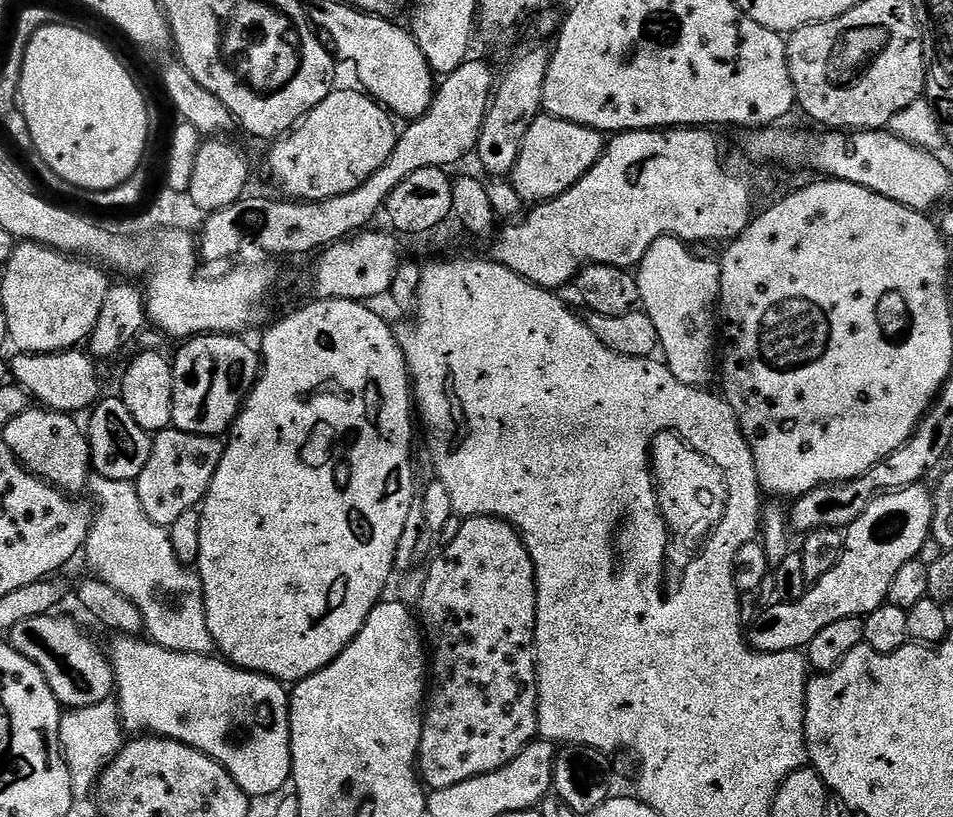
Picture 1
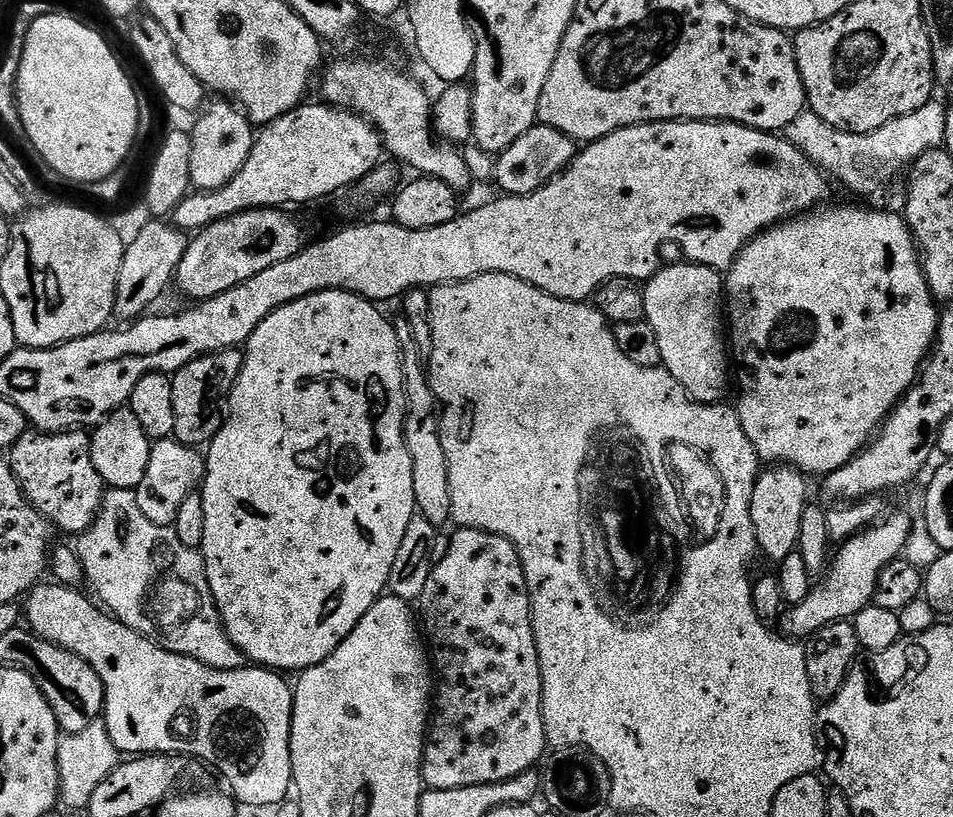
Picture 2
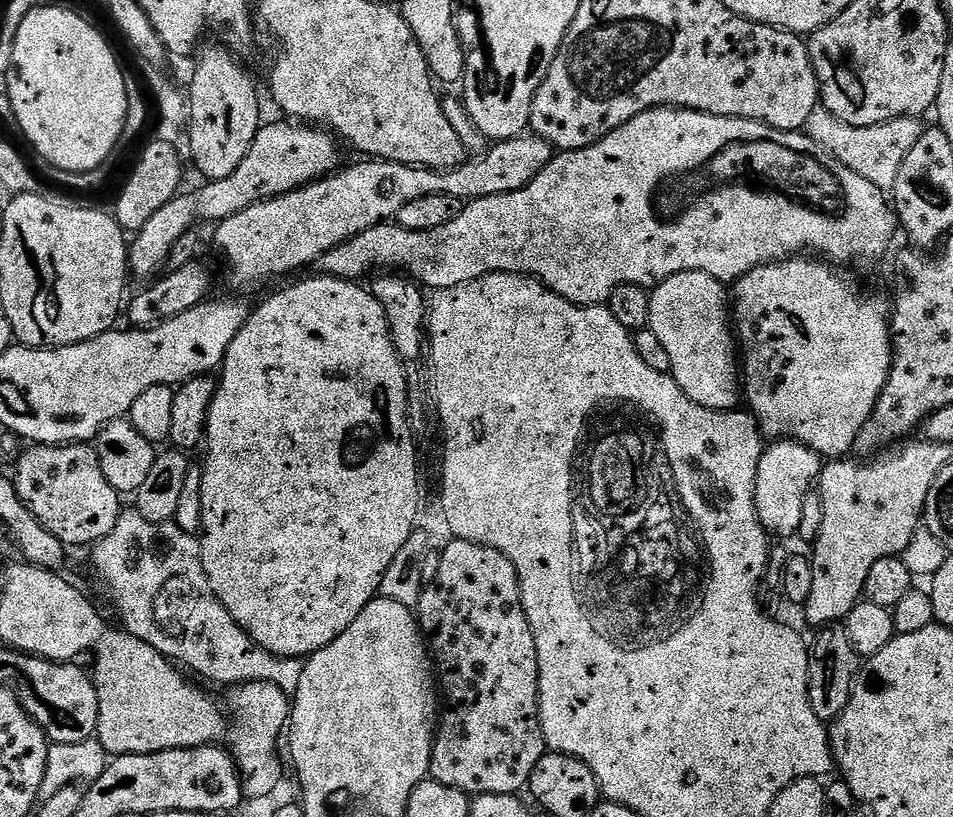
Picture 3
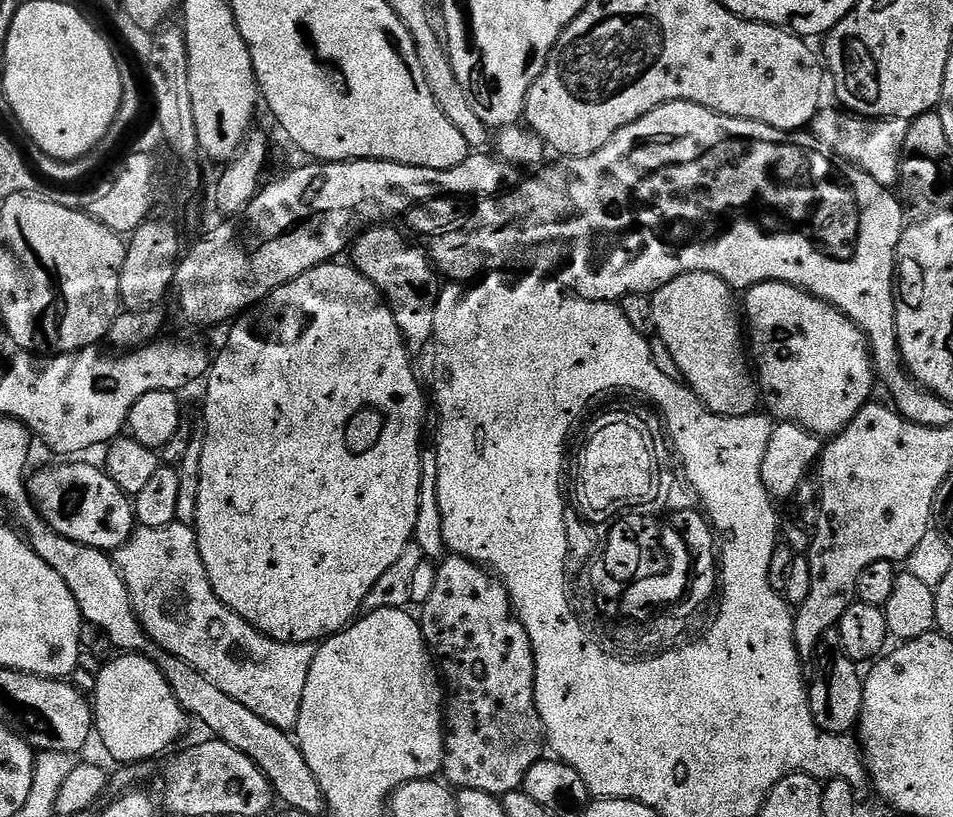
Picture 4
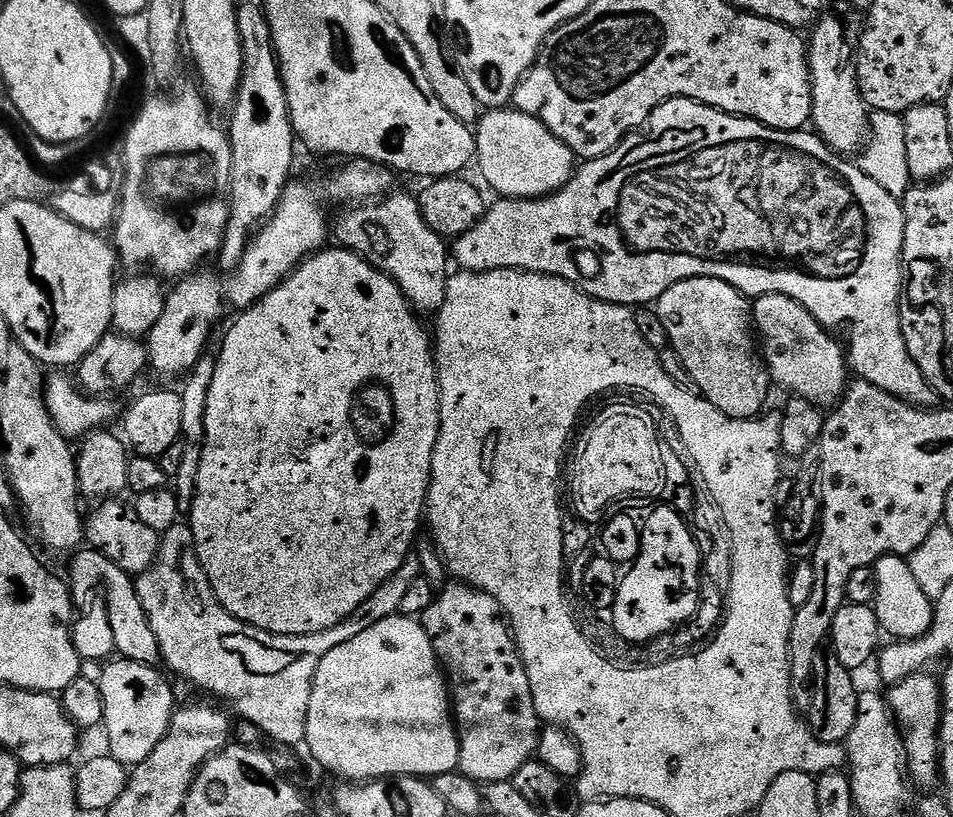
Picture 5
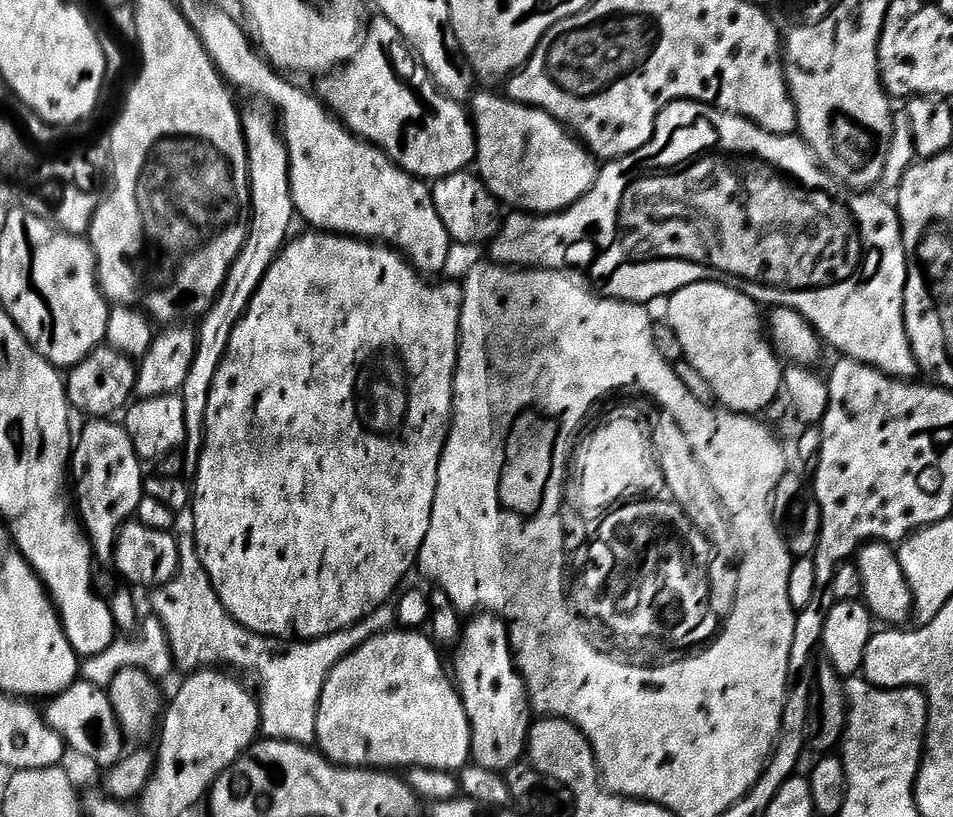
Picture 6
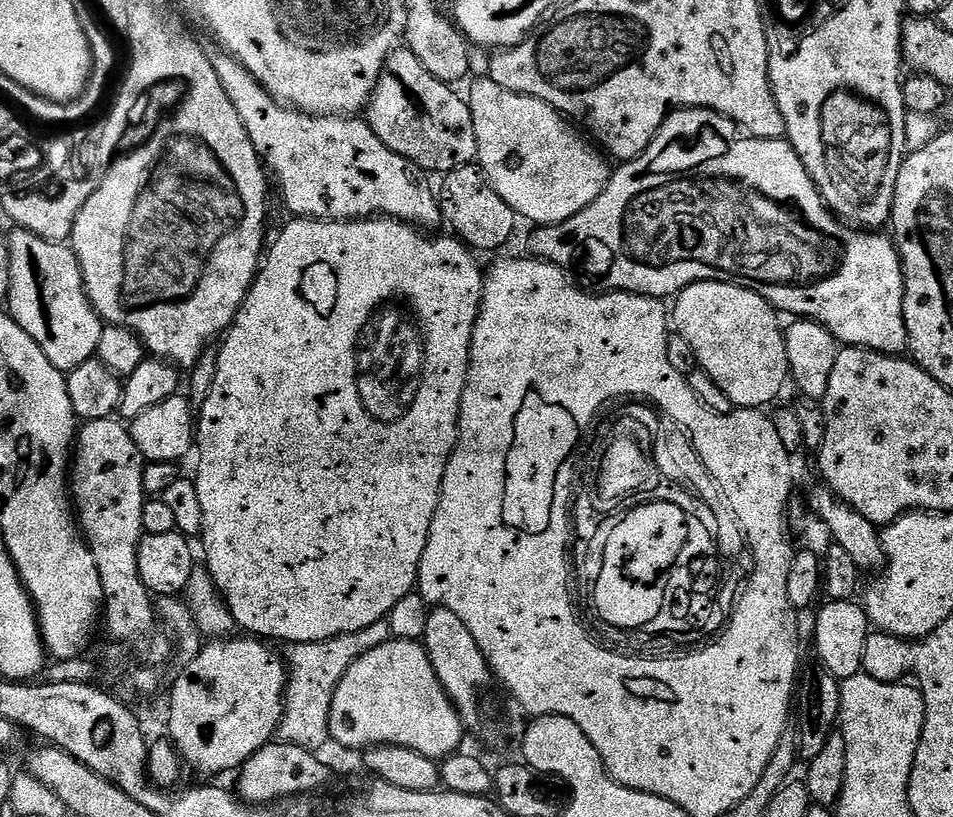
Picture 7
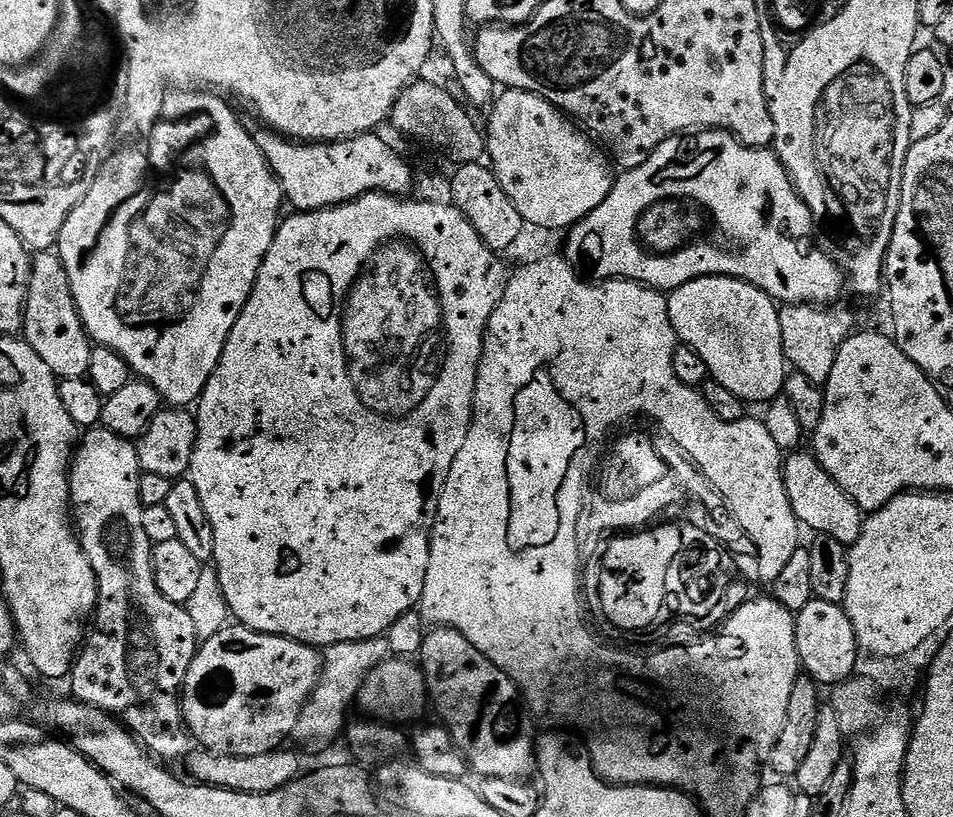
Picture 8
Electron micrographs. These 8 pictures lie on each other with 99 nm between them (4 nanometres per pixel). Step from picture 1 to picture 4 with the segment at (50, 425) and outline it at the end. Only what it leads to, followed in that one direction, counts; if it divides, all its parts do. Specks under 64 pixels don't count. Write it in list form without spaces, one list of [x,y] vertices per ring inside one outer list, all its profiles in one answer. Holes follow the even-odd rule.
[[[56,462],[53,468],[33,471],[28,480],[28,494],[37,512],[54,531],[70,542],[115,553],[127,544],[137,527],[133,501],[108,476],[103,467],[80,462]]]

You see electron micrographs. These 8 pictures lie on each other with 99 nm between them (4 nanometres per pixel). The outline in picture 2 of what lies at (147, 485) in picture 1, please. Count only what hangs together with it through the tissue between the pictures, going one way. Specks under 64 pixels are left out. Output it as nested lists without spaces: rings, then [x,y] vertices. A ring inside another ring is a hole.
[[[175,438],[157,440],[153,443],[146,475],[134,490],[138,506],[142,509],[142,514],[150,518],[150,522],[175,525],[182,502],[186,502],[188,495],[201,487],[206,460],[201,453],[199,456],[196,452],[199,451],[195,447],[180,444]]]

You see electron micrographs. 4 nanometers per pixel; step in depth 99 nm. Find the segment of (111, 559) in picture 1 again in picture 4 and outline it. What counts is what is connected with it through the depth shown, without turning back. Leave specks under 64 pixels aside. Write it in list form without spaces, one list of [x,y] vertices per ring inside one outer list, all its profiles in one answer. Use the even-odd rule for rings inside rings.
[[[177,523],[167,524],[161,528],[137,527],[133,531],[132,537],[129,538],[127,544],[123,544],[122,547],[116,549],[114,559],[116,561],[116,569],[122,574],[122,582],[126,582],[126,590],[130,594],[130,602],[134,606],[138,622],[144,627],[144,633],[159,648],[166,650],[170,654],[174,654],[182,662],[194,666],[194,670],[198,670],[198,674],[210,678],[210,682],[214,682],[214,686],[218,686],[218,690],[222,690],[222,694],[230,694],[230,698],[234,698],[234,702],[242,702],[242,706],[246,706],[246,710],[254,710],[254,714],[258,714],[258,718],[270,722],[270,726],[278,726],[285,730],[295,729],[300,707],[302,706],[302,694],[306,690],[306,678],[310,674],[310,666],[316,657],[317,645],[283,644],[277,640],[272,640],[270,637],[262,635],[254,626],[247,624],[238,614],[231,612],[214,594],[212,583],[206,574],[206,566],[202,562],[202,554],[198,550],[195,527]]]

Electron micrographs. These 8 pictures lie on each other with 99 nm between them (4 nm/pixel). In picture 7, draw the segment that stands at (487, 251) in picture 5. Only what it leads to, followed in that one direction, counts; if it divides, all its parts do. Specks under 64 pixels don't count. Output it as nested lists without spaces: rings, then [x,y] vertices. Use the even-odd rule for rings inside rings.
[[[678,108],[669,112],[658,134],[641,156],[621,163],[617,168],[620,169],[617,172],[615,169],[609,175],[608,184],[602,190],[602,194],[598,194],[598,198],[594,198],[594,202],[586,206],[586,210],[574,214],[574,218],[570,218],[565,224],[550,224],[535,229],[536,233],[528,240],[533,257],[558,265],[575,277],[581,285],[592,290],[633,292],[639,296],[675,298],[680,295],[683,288],[689,288],[692,284],[700,283],[701,280],[720,280],[723,284],[737,284],[754,290],[754,294],[762,294],[762,298],[766,298],[766,302],[770,302],[773,308],[781,313],[789,312],[789,317],[813,320],[815,324],[821,324],[841,345],[869,348],[875,352],[882,352],[885,356],[898,356],[907,349],[908,335],[904,322],[904,271],[900,265],[900,256],[896,252],[895,243],[887,235],[877,234],[872,230],[864,233],[837,219],[832,209],[824,203],[819,188],[810,178],[806,166],[798,158],[798,154],[787,139],[757,140],[755,136],[741,131],[733,120],[727,120],[725,116],[712,112],[709,108]]]

